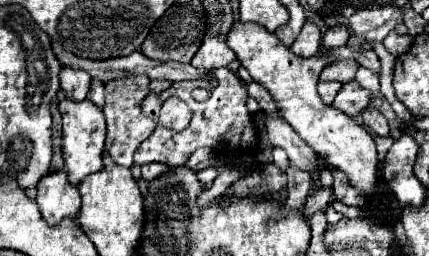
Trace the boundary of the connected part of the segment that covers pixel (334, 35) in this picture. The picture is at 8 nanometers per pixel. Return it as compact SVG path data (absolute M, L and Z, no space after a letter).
M336 24L336 26L328 28L328 32L326 32L322 44L324 44L326 48L338 48L338 46L344 46L348 38L350 38L348 28L346 28L344 24Z

